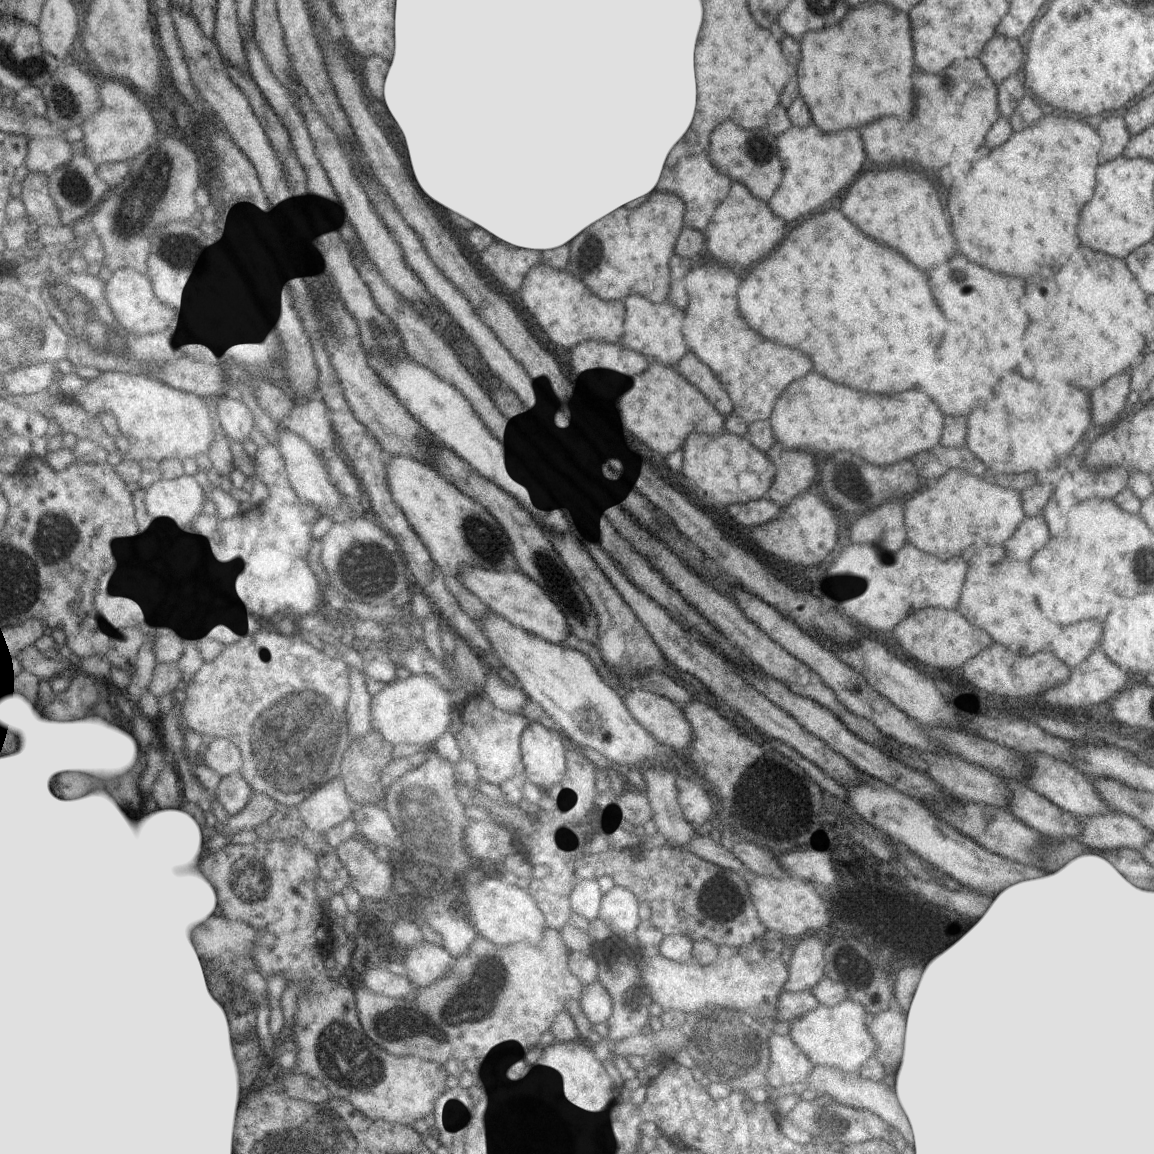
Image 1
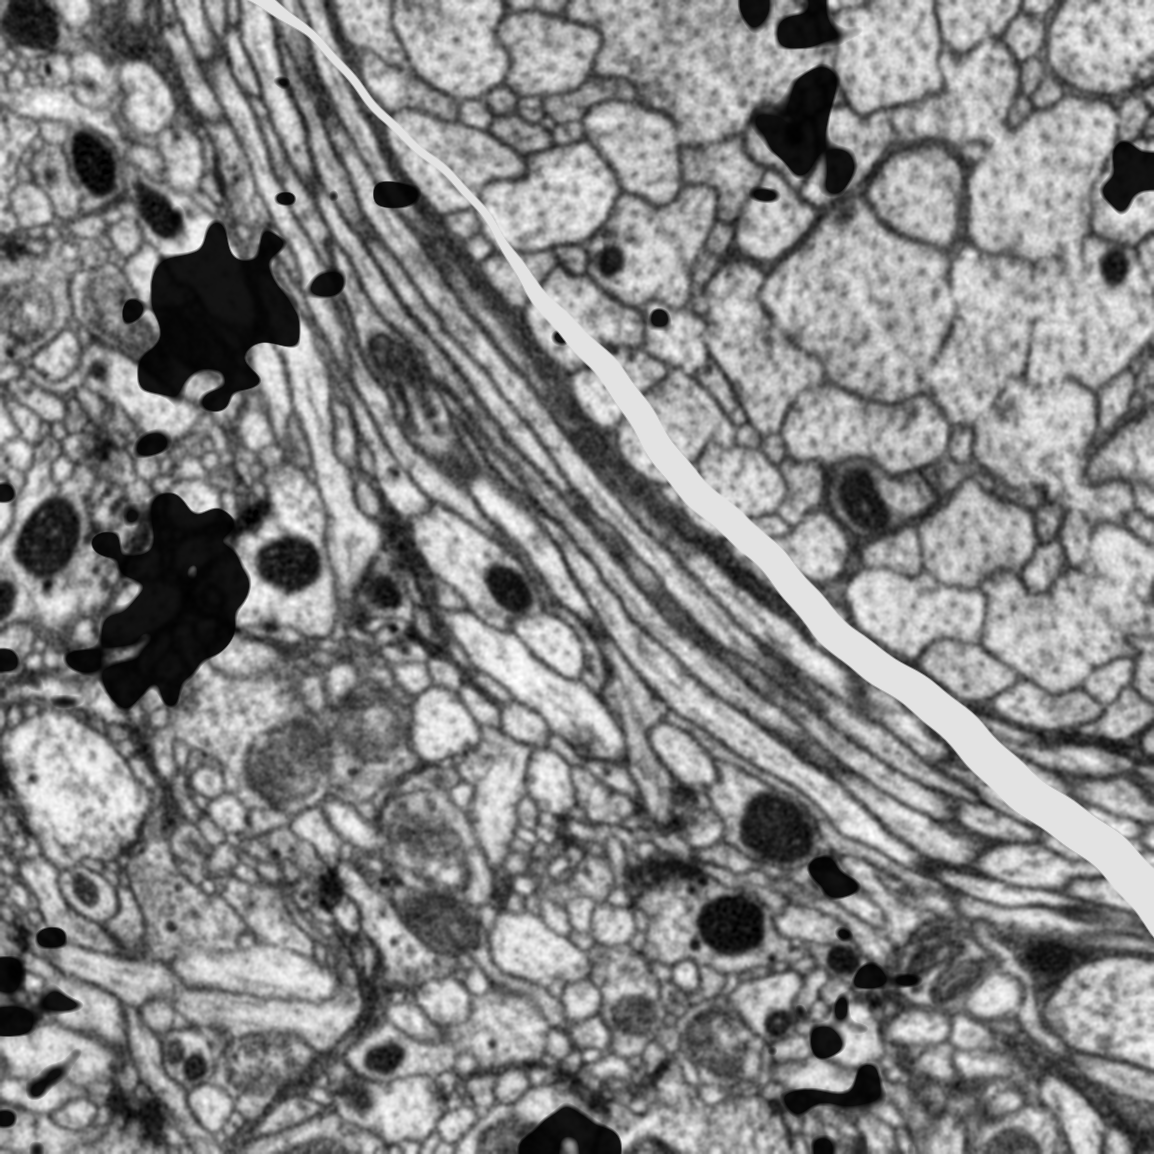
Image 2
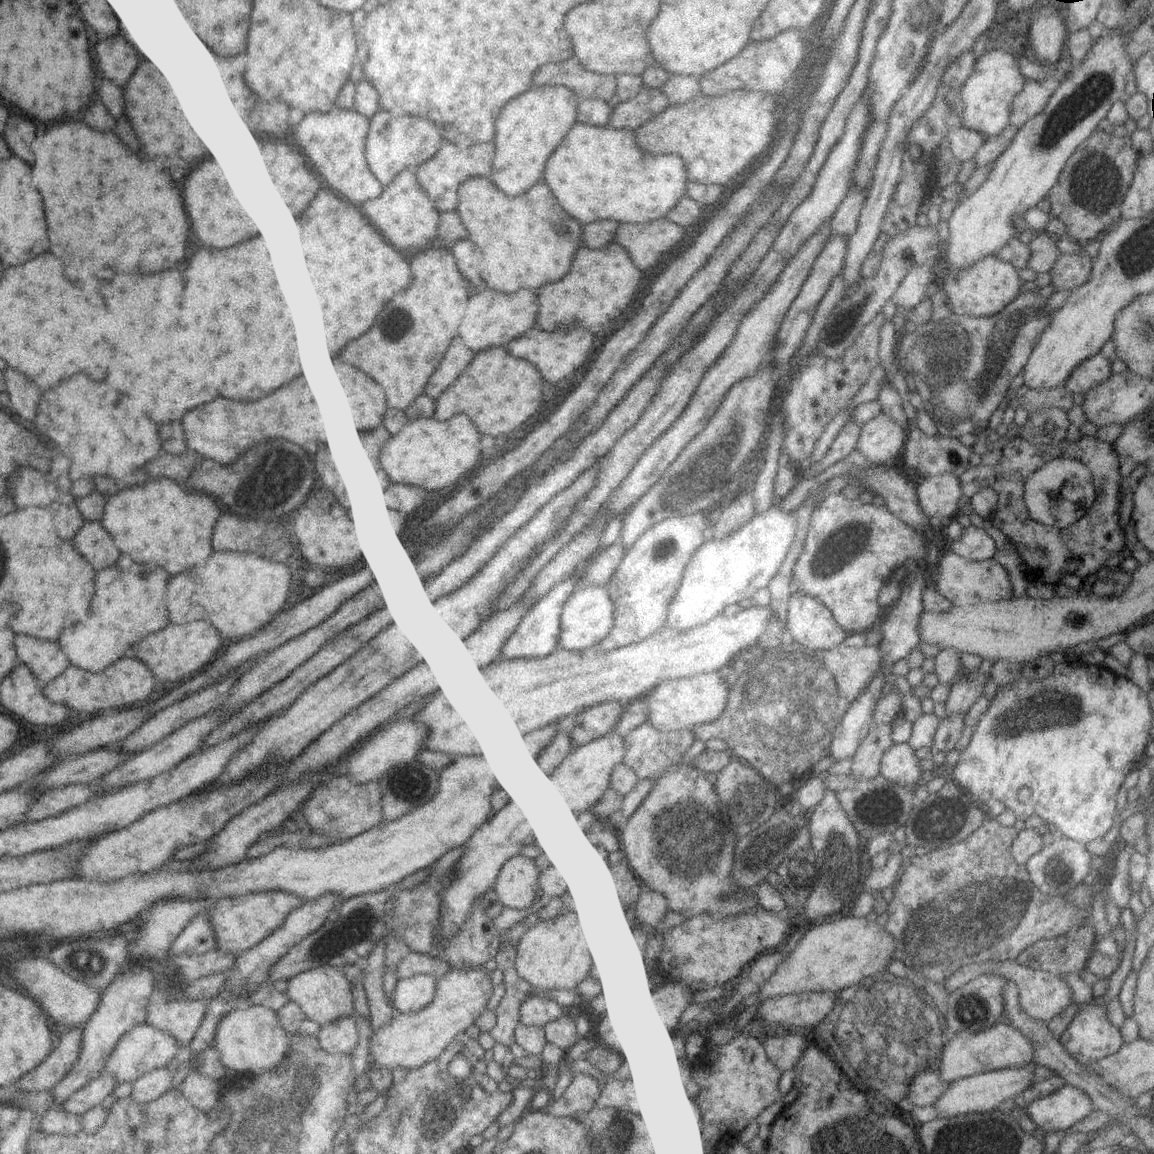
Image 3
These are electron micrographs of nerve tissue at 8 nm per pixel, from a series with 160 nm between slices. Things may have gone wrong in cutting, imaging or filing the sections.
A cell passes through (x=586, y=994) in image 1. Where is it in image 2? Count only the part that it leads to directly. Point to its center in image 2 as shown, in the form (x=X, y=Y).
(x=590, y=1033)

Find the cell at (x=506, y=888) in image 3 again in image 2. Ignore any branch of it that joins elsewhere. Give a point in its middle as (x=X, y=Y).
(x=611, y=925)

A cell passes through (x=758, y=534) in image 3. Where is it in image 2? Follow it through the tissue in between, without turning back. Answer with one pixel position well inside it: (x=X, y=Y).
(x=571, y=710)

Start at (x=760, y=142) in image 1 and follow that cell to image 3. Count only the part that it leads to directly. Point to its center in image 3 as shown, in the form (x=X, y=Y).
(x=393, y=144)

